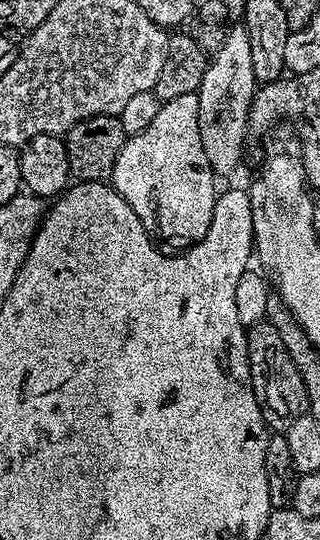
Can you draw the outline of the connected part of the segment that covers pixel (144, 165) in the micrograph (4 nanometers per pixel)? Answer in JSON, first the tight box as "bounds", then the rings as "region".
{"bounds":[112,92,216,242],"region":[[[197,92],[180,94],[180,98],[165,101],[160,114],[156,114],[156,119],[145,130],[140,130],[140,134],[135,136],[127,136],[124,150],[120,150],[120,158],[116,158],[112,177],[112,187],[121,194],[124,202],[128,202],[128,206],[132,206],[147,230],[185,242],[202,240],[204,234],[208,234],[216,199],[216,175],[210,168],[208,154],[204,154],[204,142],[200,142],[199,111]]]}

